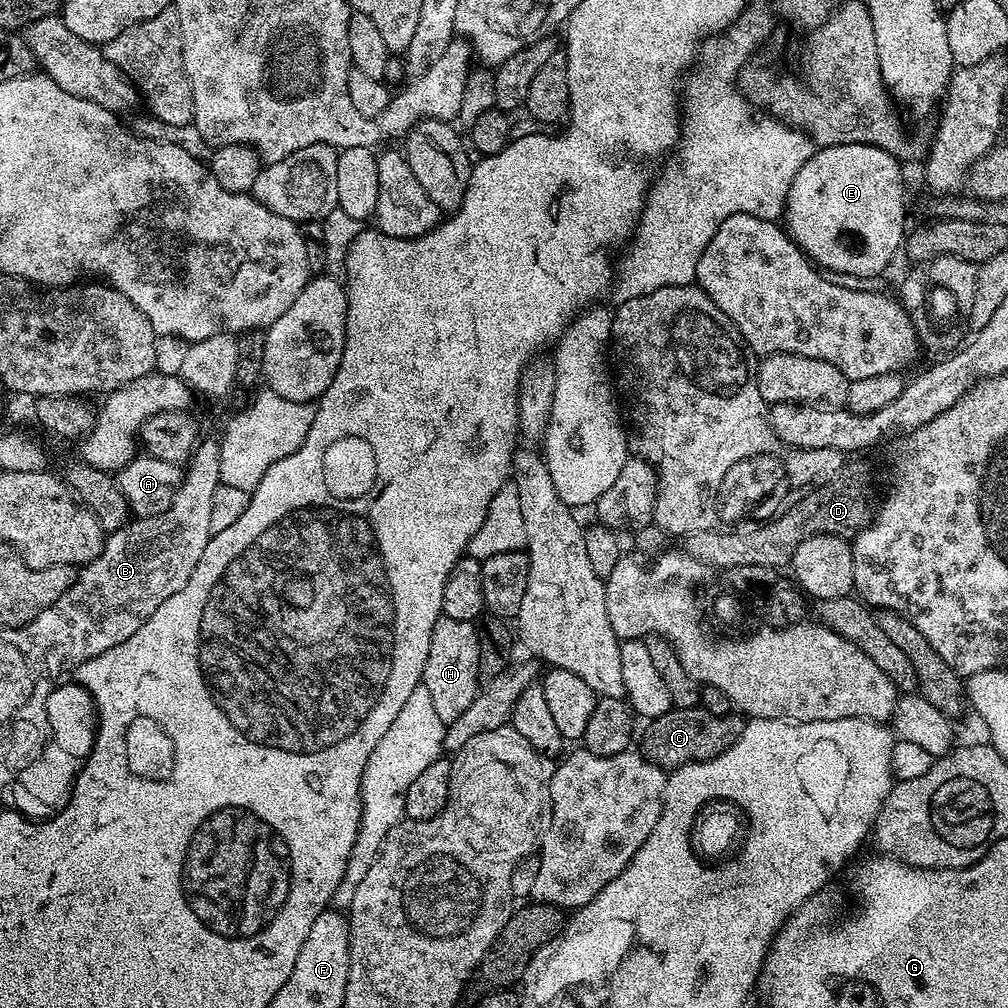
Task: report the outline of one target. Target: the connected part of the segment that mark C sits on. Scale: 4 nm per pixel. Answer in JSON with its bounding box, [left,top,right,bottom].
[642,706,745,770]

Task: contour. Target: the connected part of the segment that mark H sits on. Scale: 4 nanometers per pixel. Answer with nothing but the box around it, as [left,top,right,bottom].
[422,614,482,726]

